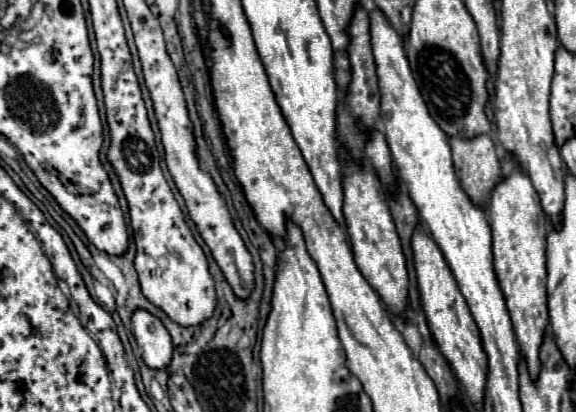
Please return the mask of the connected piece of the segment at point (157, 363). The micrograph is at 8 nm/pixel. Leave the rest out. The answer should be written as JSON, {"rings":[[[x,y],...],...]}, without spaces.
{"rings":[[[145,309],[133,313],[133,335],[143,349],[143,361],[149,369],[167,369],[173,355],[171,335],[163,323]]]}

